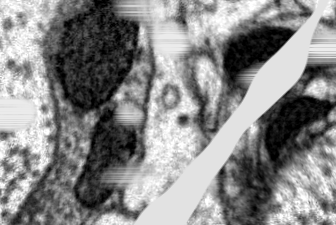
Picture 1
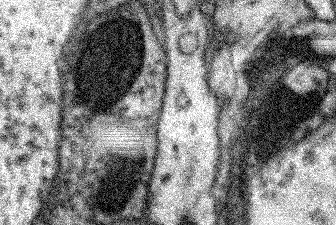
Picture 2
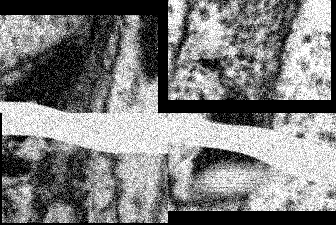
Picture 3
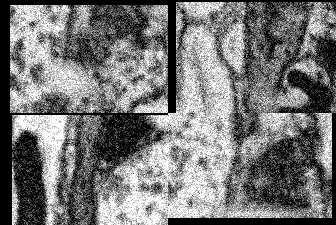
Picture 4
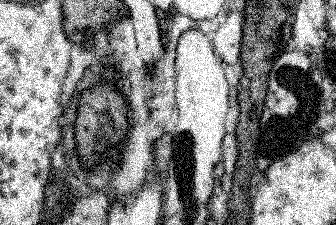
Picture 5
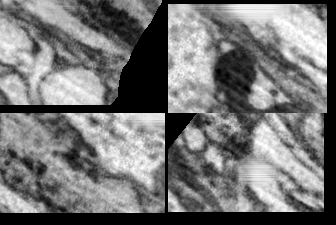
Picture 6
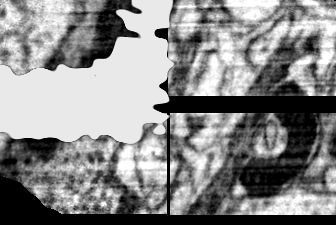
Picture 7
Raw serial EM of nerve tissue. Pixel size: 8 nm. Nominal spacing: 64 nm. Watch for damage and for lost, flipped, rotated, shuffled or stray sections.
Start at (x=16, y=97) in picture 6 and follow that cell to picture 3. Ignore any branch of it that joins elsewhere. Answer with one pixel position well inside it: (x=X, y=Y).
(x=104, y=188)

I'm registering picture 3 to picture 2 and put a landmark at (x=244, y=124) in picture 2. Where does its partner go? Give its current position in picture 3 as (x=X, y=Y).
(x=86, y=87)

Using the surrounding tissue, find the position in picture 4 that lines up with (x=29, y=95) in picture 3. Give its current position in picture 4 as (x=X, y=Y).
(x=308, y=106)

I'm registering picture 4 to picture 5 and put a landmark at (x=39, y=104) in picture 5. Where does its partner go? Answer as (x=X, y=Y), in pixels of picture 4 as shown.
(x=203, y=209)

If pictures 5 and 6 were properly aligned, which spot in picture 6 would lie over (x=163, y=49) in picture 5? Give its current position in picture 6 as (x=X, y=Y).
(x=46, y=28)

